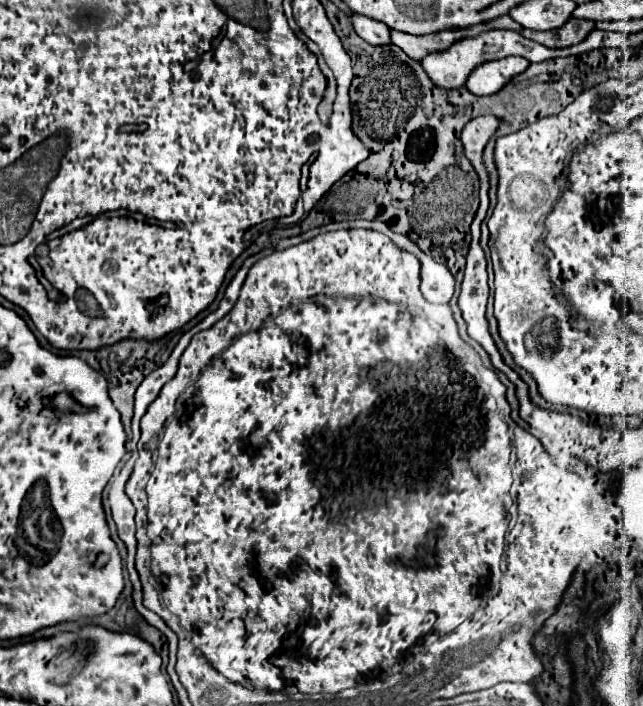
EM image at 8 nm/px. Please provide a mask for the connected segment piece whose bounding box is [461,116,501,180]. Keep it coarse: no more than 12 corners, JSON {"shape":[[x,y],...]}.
{"shape":[[479,116],[461,134],[479,180],[489,180],[483,150],[501,122]]}

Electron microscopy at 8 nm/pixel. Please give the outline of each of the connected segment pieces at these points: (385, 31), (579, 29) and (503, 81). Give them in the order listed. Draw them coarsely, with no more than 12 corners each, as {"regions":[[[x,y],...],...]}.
{"regions":[[[353,14],[355,32],[371,46],[389,46],[383,22]],[[571,18],[559,30],[521,34],[547,48],[569,48],[595,30],[595,22]],[[519,56],[485,62],[467,80],[475,96],[491,96],[525,72]]]}

